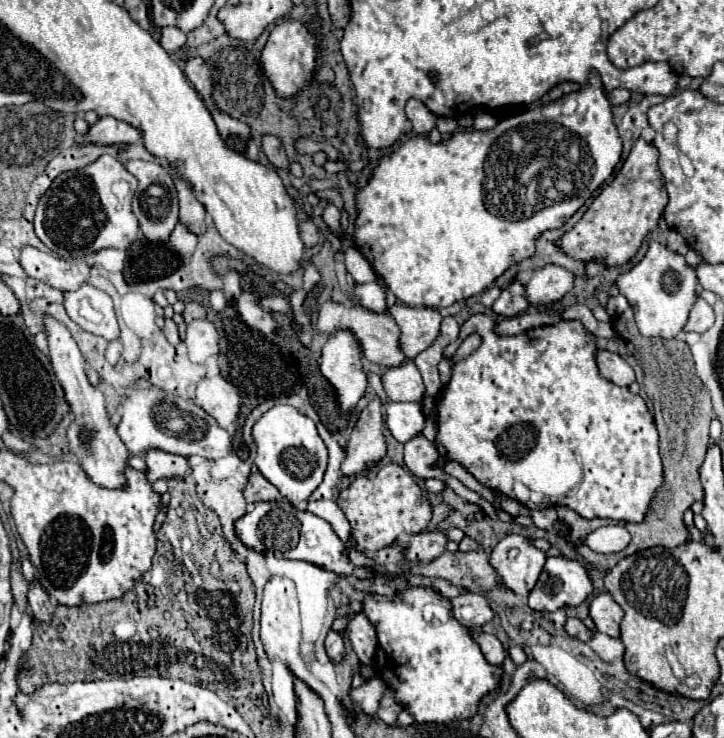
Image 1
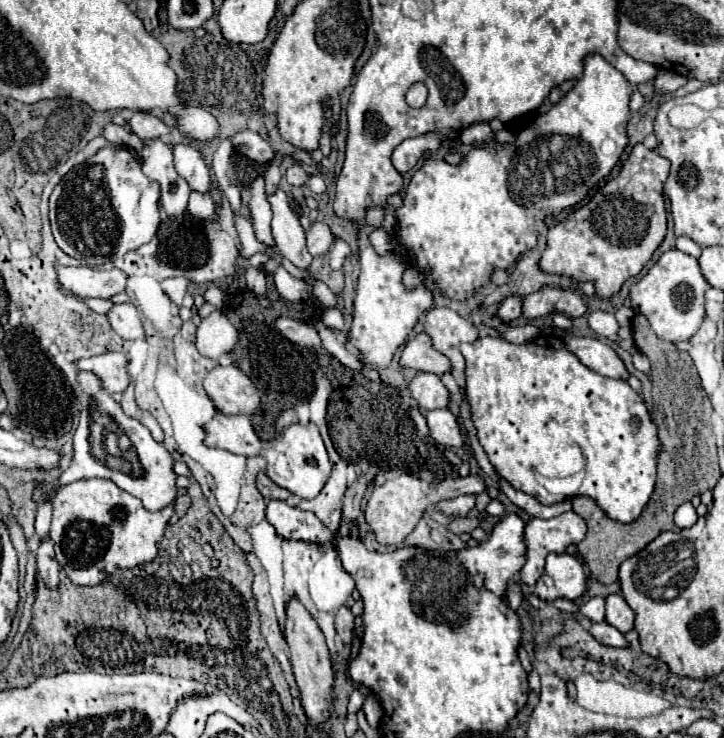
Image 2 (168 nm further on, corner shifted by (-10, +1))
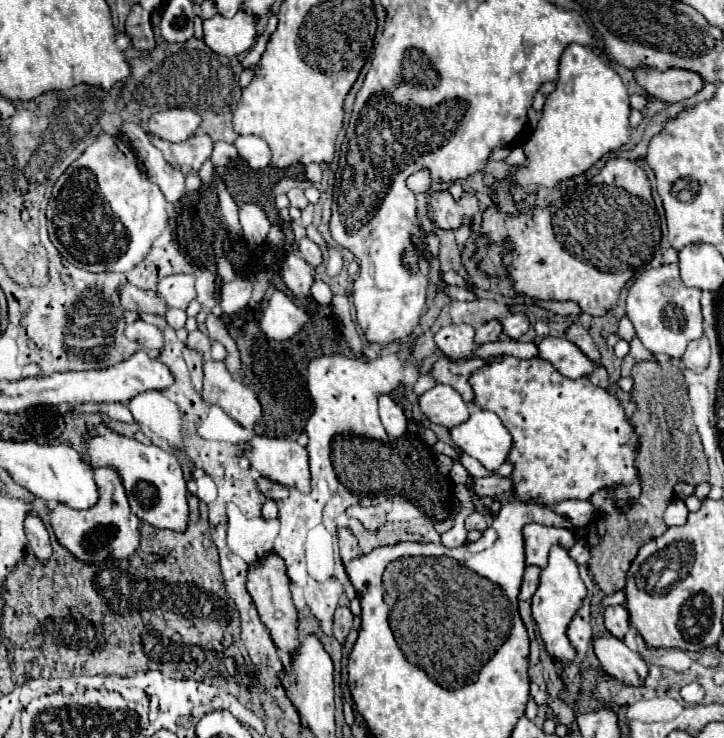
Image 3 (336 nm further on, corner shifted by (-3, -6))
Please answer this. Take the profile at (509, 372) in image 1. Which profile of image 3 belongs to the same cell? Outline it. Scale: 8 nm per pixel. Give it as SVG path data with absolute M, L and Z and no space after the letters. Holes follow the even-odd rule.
M510 355L492 359L488 365L474 371L468 383L474 389L472 403L484 411L496 413L514 439L508 461L514 465L510 479L516 499L534 499L540 505L554 505L566 499L590 499L596 491L610 489L616 505L624 509L640 495L640 473L636 469L640 437L628 421L620 399L608 389L594 385L590 379L562 377L552 363L540 357L516 359Z

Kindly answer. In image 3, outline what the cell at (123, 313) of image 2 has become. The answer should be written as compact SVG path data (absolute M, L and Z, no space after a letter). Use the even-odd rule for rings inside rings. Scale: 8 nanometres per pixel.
M140 319L134 323L128 323L124 329L124 335L130 341L136 341L138 345L142 345L144 349L152 349L152 351L162 349L162 331L156 325L144 323Z

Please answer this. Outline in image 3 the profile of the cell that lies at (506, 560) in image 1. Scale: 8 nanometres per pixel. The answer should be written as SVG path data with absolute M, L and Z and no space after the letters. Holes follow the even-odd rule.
M528 523L524 527L524 547L526 547L526 565L536 565L540 569L546 567L548 551L552 545L560 545L570 549L582 537L566 527L548 527L540 523Z

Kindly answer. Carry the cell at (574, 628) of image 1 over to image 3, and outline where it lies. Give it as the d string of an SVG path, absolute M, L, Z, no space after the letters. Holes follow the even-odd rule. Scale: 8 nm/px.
M608 635L592 639L594 653L604 671L612 677L628 683L628 685L642 685L644 677L648 675L648 667L644 659L632 651L624 641Z

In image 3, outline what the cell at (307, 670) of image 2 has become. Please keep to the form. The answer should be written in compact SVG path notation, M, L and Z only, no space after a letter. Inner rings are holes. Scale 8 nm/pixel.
M268 555L258 567L250 567L250 573L248 573L248 593L250 597L254 599L254 605L258 609L258 615L262 619L262 623L270 629L270 635L272 635L272 641L274 645L294 657L298 647L300 647L300 633L298 633L298 613L296 613L296 607L292 603L292 595L290 595L290 579L286 575L286 567L284 567L284 561L278 557L278 555Z

